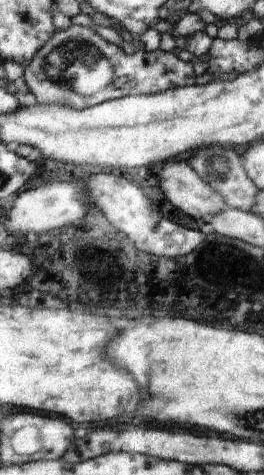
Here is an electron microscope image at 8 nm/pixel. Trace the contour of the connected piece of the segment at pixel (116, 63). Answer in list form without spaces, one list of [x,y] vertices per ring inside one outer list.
[[[74,24],[64,31],[57,30],[24,73],[24,81],[37,103],[76,110],[131,94],[147,95],[172,87],[192,86],[195,79],[193,62],[182,61],[174,51],[140,49],[130,55],[117,42],[104,41],[93,29]]]

